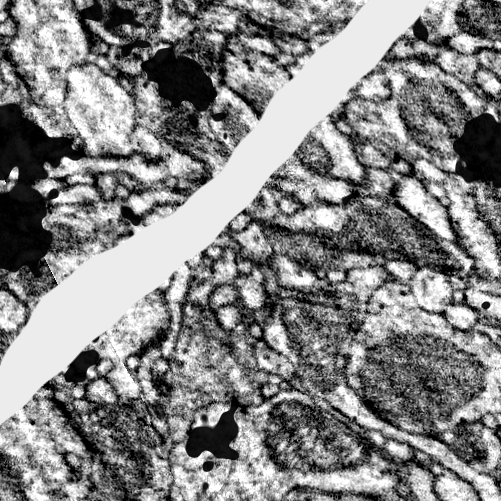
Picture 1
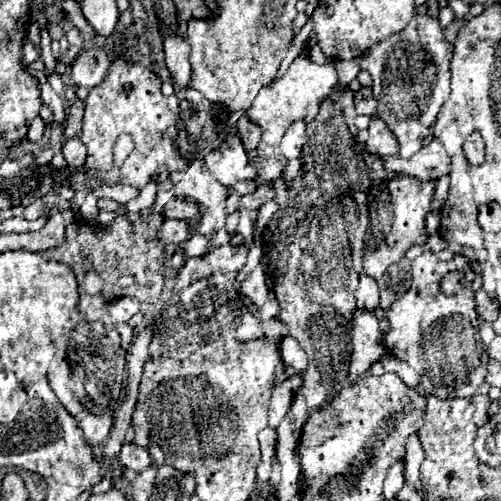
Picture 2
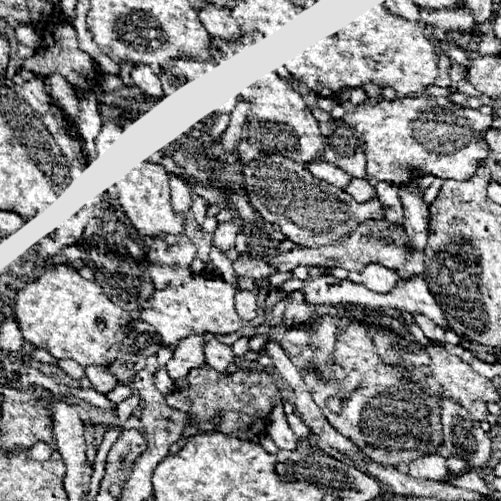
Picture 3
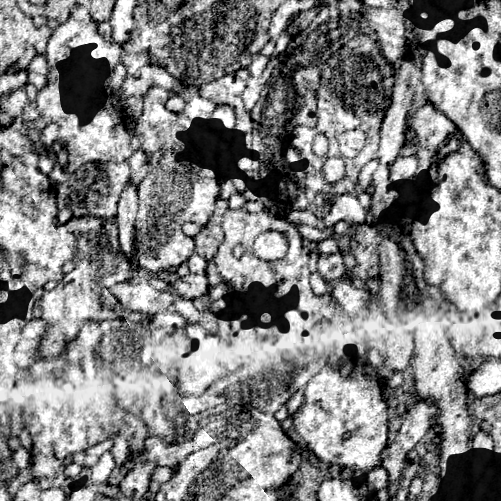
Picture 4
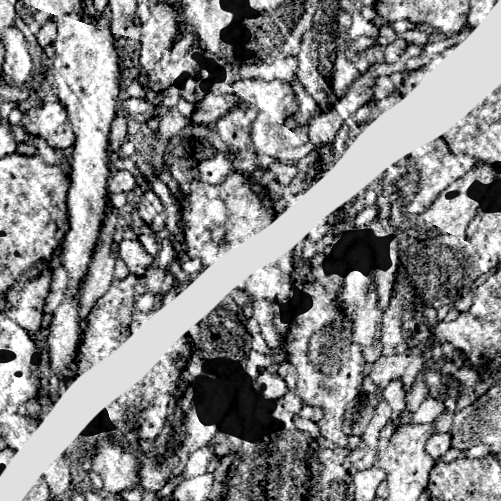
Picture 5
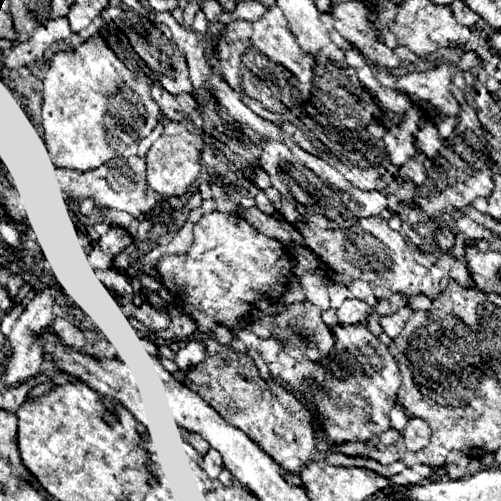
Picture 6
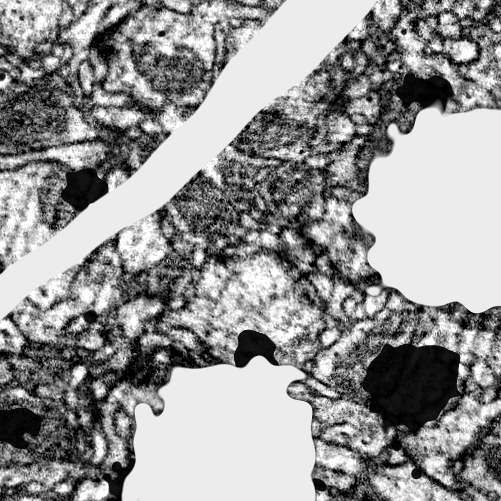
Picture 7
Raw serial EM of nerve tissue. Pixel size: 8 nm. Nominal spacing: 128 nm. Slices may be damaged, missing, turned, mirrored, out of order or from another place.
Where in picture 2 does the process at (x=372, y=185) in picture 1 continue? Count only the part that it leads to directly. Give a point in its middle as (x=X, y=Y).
(x=367, y=296)

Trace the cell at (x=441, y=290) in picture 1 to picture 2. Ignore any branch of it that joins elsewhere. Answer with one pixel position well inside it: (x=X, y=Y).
(x=281, y=397)

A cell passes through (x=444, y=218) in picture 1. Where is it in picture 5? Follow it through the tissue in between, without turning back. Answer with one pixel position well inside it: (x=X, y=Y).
(x=359, y=299)

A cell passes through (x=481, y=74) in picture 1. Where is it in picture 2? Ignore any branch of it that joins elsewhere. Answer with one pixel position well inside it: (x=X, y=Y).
(x=496, y=375)

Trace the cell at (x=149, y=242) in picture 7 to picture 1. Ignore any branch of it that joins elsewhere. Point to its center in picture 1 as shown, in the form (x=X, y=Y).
(x=103, y=115)

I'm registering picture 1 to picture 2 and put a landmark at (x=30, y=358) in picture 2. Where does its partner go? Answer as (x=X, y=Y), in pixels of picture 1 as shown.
(x=260, y=475)

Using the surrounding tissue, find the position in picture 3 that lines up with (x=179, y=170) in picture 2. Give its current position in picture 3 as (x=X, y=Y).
(x=150, y=289)

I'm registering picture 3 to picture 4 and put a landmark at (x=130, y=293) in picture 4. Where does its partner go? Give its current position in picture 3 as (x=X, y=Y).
(x=223, y=155)

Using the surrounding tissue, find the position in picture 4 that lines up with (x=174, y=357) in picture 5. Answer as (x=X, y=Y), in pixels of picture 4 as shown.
(x=325, y=139)

